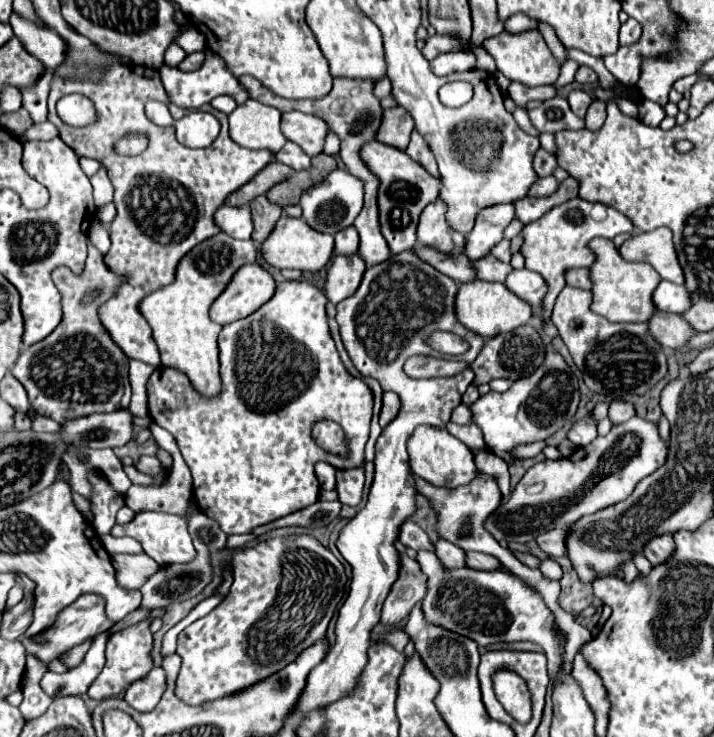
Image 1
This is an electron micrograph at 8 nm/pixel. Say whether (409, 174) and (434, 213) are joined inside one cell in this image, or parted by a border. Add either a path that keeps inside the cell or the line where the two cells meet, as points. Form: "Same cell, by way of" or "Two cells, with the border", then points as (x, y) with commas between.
Two cells, with the border (419, 244), (416, 231), (420, 215), (427, 204), (436, 202), (438, 199)

